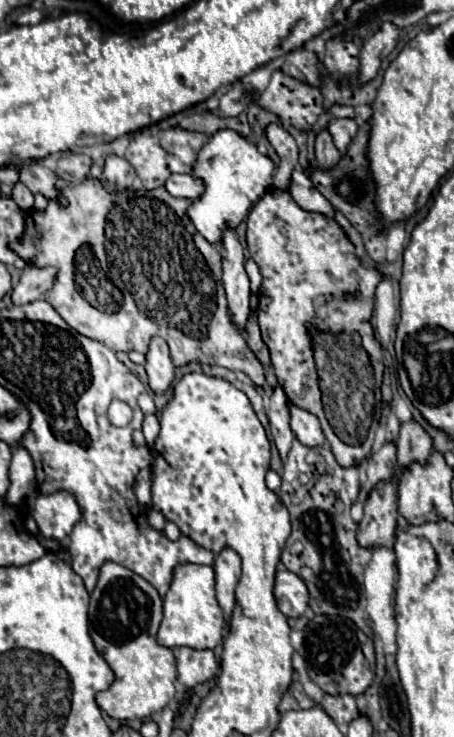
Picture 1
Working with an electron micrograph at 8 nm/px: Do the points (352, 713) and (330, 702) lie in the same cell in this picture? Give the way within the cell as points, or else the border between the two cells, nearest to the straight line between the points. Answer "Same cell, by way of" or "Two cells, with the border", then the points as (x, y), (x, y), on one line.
Same cell, by way of (349, 714)

